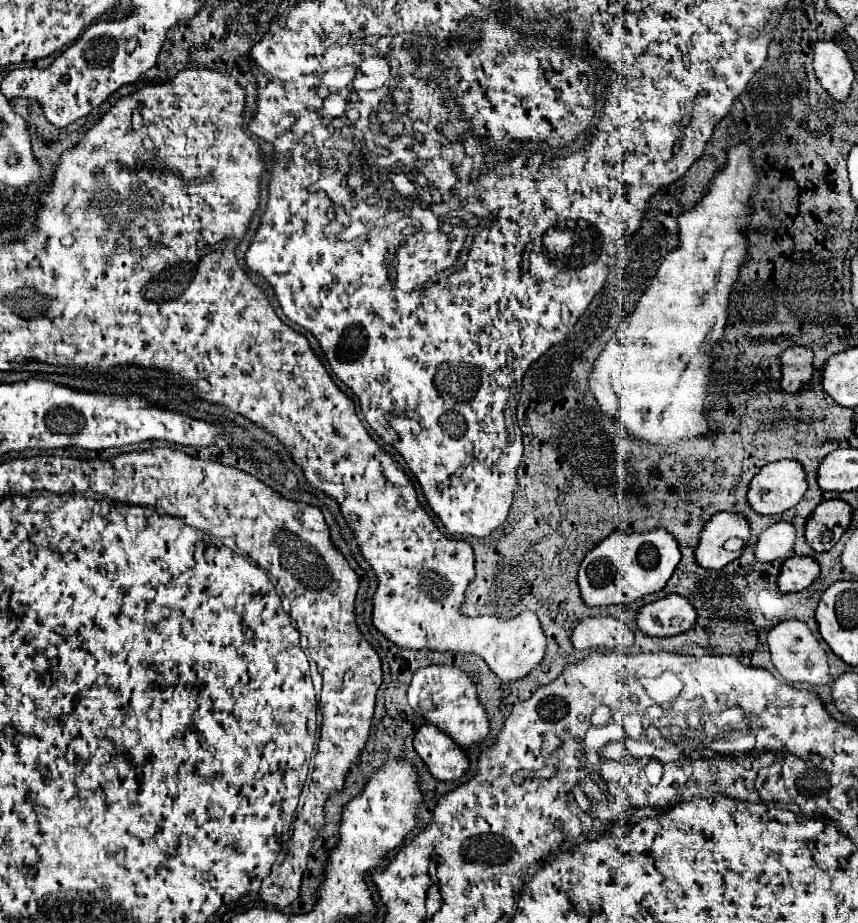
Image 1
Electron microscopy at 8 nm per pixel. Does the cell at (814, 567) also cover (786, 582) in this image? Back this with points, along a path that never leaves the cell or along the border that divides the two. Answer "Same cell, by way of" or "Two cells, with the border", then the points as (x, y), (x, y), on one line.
Same cell, by way of (801, 579), (788, 579)

